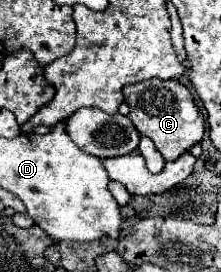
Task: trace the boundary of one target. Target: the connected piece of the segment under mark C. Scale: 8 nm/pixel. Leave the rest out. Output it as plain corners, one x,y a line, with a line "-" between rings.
148,79
124,87
124,101
130,107
130,119
140,135
154,141
156,149
166,161
176,161
182,153
190,151
192,145
204,137
204,117
196,107
192,93
176,79

